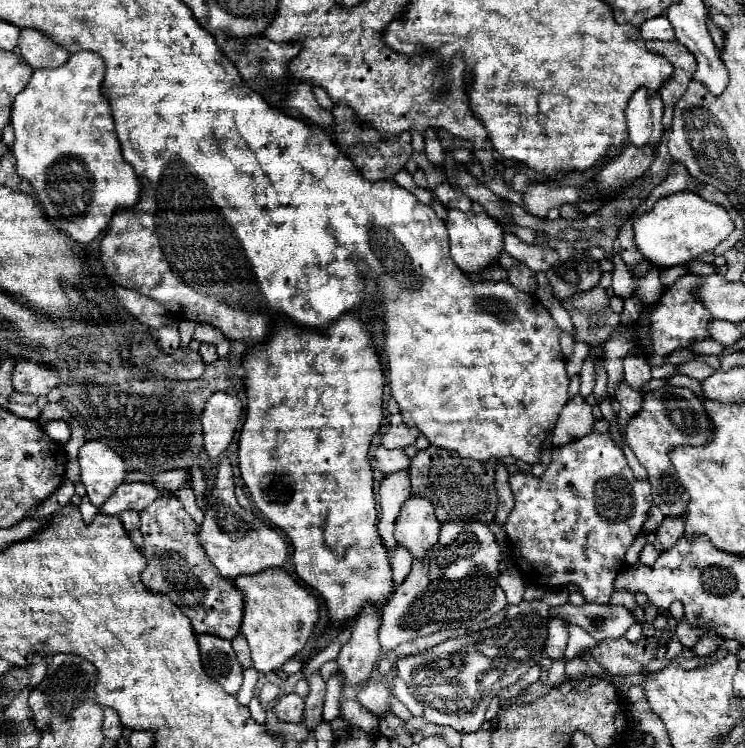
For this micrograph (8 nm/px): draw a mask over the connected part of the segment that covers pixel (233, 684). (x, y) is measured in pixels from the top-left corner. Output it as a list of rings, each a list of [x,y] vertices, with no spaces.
[[[199,634],[197,640],[205,672],[217,682],[221,682],[227,694],[237,694],[243,684],[243,668],[237,662],[231,642],[211,634]]]

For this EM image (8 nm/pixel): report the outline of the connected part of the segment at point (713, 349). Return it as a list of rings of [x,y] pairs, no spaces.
[[[697,340],[693,346],[691,346],[693,352],[699,352],[699,354],[705,354],[705,356],[717,356],[721,358],[723,356],[723,346],[715,340]]]

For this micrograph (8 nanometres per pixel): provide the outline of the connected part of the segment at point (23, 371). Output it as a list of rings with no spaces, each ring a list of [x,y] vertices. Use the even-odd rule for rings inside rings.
[[[17,360],[13,370],[13,388],[21,394],[33,394],[33,396],[47,396],[49,390],[59,386],[59,378],[55,370],[49,366],[39,366],[27,360]]]

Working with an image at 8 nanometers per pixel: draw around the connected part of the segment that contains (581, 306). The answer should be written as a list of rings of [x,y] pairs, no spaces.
[[[601,286],[589,292],[575,292],[571,298],[559,302],[575,324],[577,340],[587,342],[589,346],[605,344],[619,326],[619,314],[611,310],[609,296]]]

